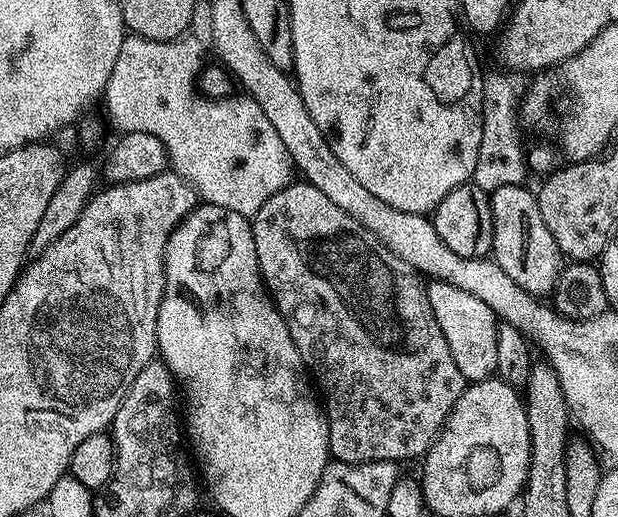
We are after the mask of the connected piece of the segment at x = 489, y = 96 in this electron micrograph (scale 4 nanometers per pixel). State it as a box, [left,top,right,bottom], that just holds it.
[471,73,528,193]

